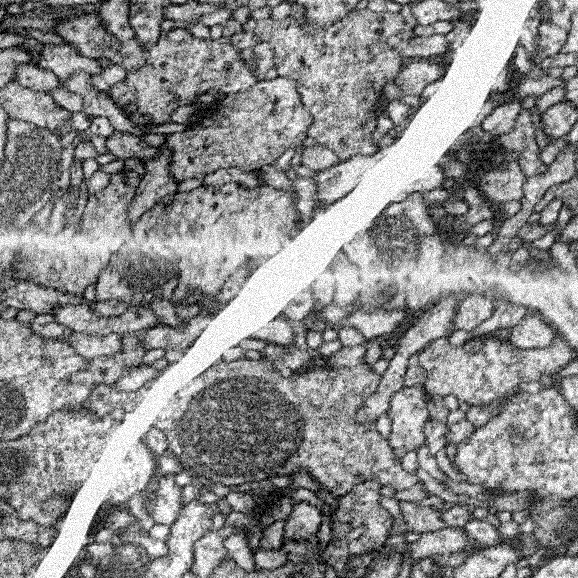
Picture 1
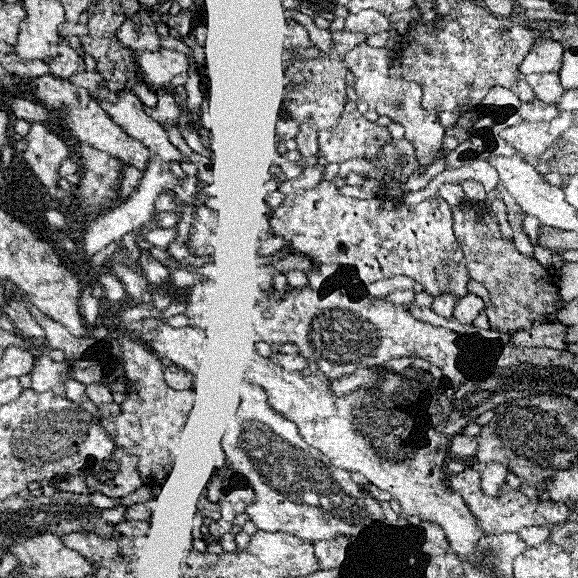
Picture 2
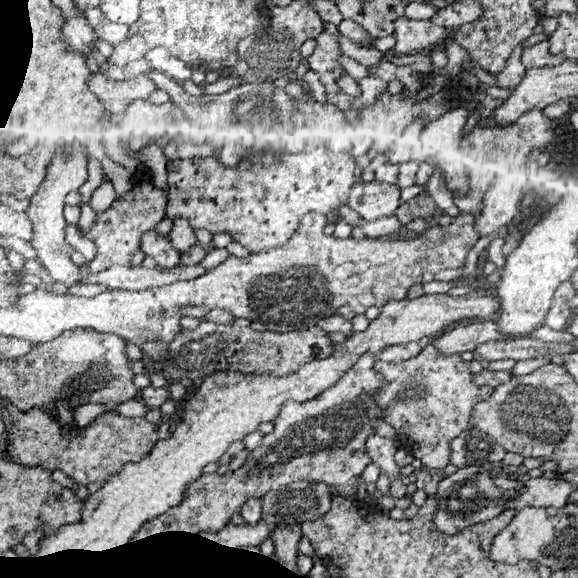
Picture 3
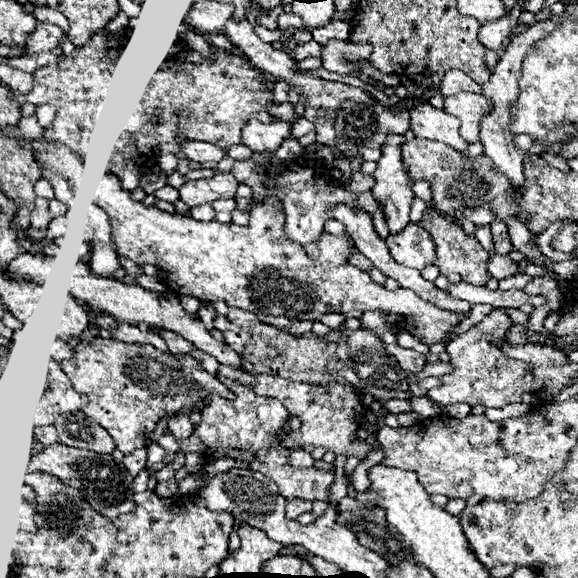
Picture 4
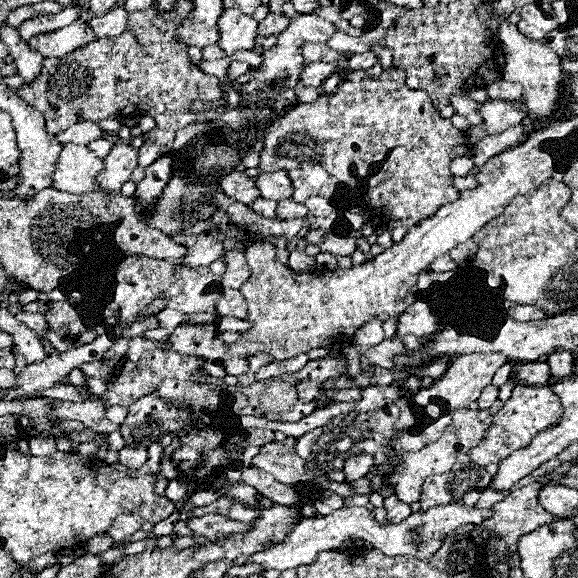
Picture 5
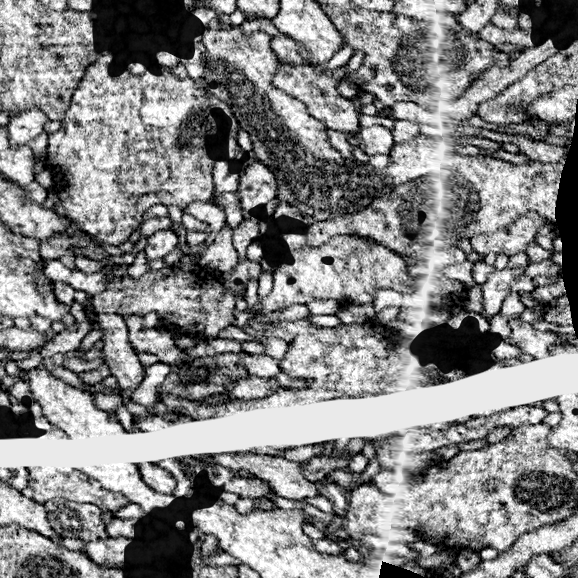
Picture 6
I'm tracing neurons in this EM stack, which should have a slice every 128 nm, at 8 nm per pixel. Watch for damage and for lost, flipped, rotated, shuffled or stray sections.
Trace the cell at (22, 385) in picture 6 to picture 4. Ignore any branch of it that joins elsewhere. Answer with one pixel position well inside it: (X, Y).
(58, 350)

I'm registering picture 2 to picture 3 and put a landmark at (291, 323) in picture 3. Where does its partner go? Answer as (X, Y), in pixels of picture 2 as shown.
(337, 365)

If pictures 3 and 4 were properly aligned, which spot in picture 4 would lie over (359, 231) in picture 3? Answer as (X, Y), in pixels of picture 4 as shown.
(216, 220)

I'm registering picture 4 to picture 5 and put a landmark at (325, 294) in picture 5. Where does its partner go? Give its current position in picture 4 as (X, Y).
(207, 243)

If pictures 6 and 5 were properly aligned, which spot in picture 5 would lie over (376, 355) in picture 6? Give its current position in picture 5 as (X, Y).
(138, 369)

